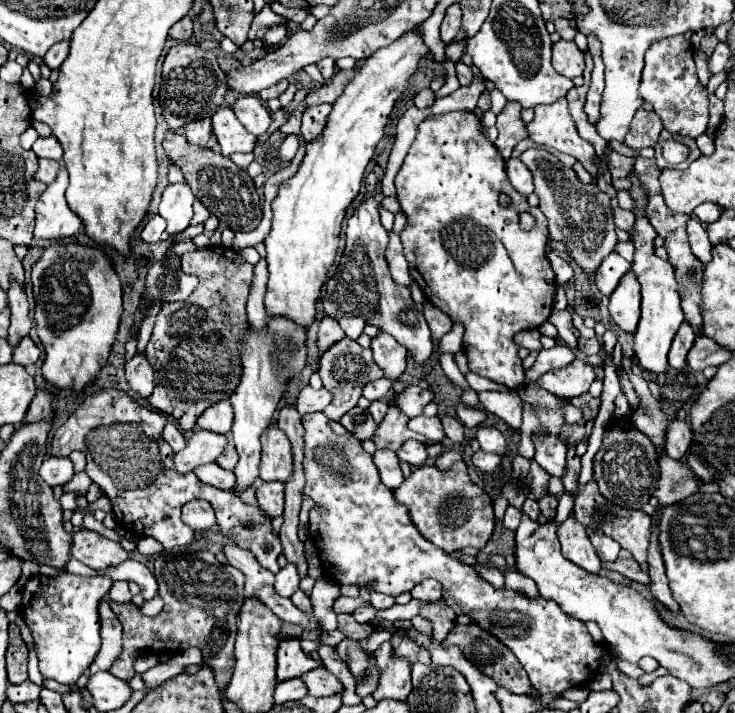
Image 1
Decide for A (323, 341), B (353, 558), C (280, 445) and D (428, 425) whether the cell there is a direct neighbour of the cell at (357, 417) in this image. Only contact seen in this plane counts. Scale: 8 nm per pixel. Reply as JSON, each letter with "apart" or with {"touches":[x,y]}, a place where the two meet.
{"A":"apart","B":{"touches":[349,431]},"C":"apart","D":"apart"}

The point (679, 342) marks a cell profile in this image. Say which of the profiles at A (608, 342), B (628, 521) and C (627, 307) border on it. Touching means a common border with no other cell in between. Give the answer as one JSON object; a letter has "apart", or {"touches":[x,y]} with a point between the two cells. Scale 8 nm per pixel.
{"A":"apart","B":"apart","C":"apart"}

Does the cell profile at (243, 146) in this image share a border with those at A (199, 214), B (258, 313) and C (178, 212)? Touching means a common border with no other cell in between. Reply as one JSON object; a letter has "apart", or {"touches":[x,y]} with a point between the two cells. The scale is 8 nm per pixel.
{"A":"apart","B":"apart","C":"apart"}

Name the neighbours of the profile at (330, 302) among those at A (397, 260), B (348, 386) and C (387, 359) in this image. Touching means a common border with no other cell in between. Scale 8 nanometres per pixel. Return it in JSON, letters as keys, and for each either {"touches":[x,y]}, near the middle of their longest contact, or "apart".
{"A":{"touches":[388,265]},"B":{"touches":[350,338]},"C":{"touches":[396,340]}}

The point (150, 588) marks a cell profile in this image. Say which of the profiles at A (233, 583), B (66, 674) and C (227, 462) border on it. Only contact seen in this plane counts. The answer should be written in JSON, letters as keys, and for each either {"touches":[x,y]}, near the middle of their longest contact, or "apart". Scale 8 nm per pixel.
{"A":{"touches":[156,582]},"B":{"touches":[108,575]},"C":"apart"}

